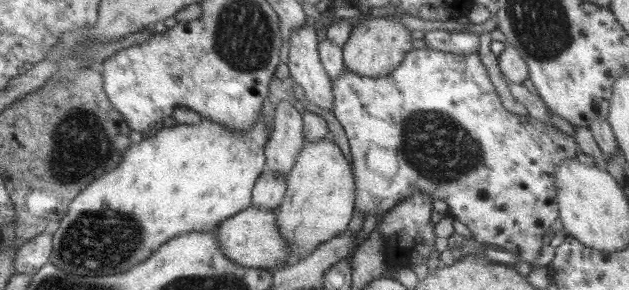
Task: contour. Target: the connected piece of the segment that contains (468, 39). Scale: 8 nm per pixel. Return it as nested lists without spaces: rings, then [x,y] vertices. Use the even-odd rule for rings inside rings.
[[[434,30],[425,32],[424,40],[426,47],[439,50],[441,52],[450,52],[451,54],[478,53],[480,48],[480,37],[476,33],[462,31]]]

